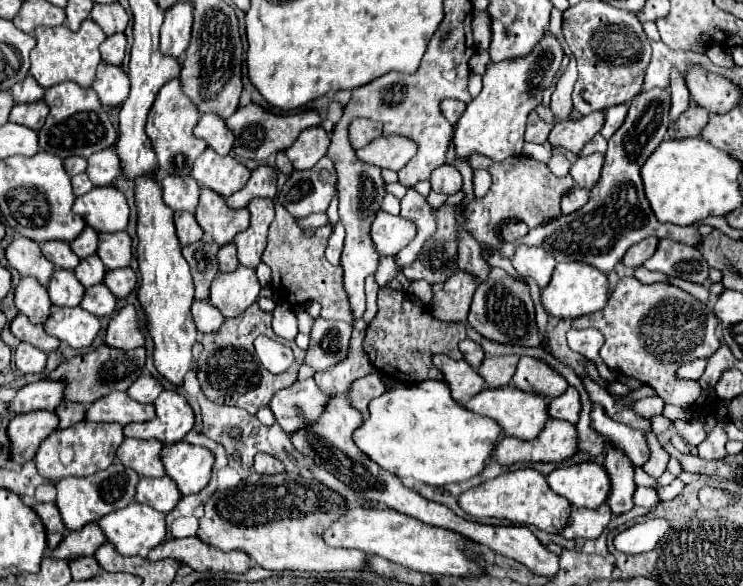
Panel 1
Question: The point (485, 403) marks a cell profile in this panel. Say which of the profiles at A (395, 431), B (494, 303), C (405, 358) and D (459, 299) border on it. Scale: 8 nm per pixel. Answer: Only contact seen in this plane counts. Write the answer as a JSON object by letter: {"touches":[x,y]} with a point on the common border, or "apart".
{"A":{"touches":[485,417]},"B":"apart","C":"apart","D":"apart"}

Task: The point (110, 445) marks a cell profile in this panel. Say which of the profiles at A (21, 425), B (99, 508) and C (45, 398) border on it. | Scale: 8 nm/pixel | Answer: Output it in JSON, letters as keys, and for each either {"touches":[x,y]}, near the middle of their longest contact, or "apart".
{"A":{"touches":[41,442]},"B":{"touches":[86,475]},"C":"apart"}

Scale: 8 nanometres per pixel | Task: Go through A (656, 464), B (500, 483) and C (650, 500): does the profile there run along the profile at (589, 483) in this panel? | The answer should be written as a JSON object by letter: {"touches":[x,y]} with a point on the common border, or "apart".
{"A":"apart","B":{"touches":[557,493]},"C":"apart"}

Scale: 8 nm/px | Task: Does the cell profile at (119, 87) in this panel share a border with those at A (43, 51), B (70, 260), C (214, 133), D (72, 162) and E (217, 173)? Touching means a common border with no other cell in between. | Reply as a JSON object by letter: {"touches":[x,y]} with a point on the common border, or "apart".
{"A":{"touches":[95,73]},"B":"apart","C":"apart","D":"apart","E":"apart"}

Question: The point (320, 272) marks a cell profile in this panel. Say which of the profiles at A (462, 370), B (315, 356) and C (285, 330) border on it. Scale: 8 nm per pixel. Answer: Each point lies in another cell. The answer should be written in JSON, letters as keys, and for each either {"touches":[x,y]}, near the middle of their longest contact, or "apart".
{"A":"apart","B":{"touches":[335,320]},"C":{"touches":[285,301]}}

